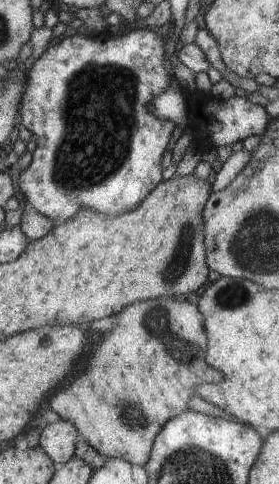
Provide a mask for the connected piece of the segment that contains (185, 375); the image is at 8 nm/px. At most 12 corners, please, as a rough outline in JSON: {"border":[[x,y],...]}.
{"border":[[135,303],[50,399],[104,456],[145,467],[190,409],[205,316]]}

